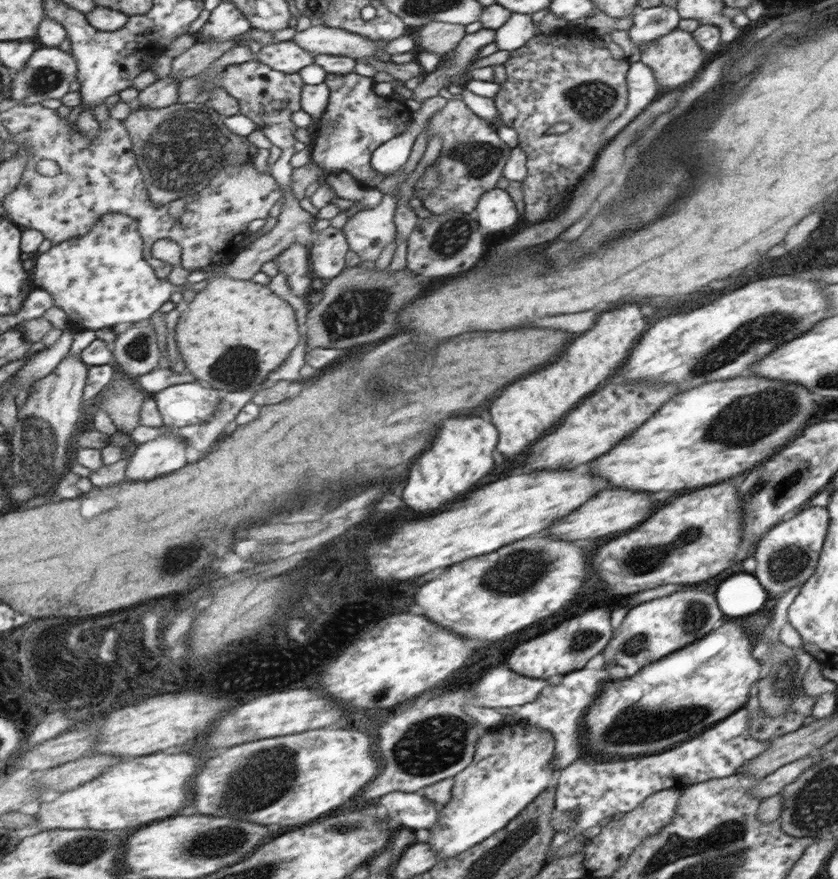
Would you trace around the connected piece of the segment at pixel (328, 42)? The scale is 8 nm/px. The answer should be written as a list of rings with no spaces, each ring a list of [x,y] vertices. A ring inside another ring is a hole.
[[[315,25],[295,32],[292,41],[315,56],[331,54],[332,56],[345,56],[355,60],[375,58],[373,41],[343,28]]]

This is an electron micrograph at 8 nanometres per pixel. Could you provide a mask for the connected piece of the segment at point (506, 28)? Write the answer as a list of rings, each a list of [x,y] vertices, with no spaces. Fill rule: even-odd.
[[[511,13],[510,18],[495,30],[493,44],[498,50],[515,51],[524,46],[536,33],[531,15]]]

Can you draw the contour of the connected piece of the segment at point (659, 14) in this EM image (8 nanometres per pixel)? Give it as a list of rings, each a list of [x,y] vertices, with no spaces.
[[[669,6],[637,9],[632,16],[631,27],[627,36],[631,44],[641,47],[643,44],[654,42],[660,36],[669,34],[676,28],[679,16],[675,9]]]

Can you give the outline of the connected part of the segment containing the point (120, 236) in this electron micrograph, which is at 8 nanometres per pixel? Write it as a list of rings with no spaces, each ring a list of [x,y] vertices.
[[[123,213],[103,215],[103,219],[85,236],[67,239],[61,244],[52,244],[51,248],[39,256],[37,268],[32,270],[35,288],[49,291],[67,318],[83,329],[101,330],[111,327],[118,330],[129,324],[147,321],[149,316],[171,300],[175,292],[183,290],[183,285],[175,285],[158,276],[154,267],[147,263],[144,256],[142,232],[139,231],[139,220]]]

